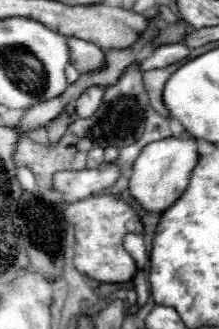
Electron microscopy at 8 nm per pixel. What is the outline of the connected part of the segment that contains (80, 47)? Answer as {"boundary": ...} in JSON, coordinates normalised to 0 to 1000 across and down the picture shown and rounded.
{"boundary":[[[315,112],[306,131],[324,137],[324,179],[315,179],[315,198],[297,204],[297,234],[315,258],[384,222],[461,216],[489,204],[479,161],[434,131],[406,131],[352,112]]]}

